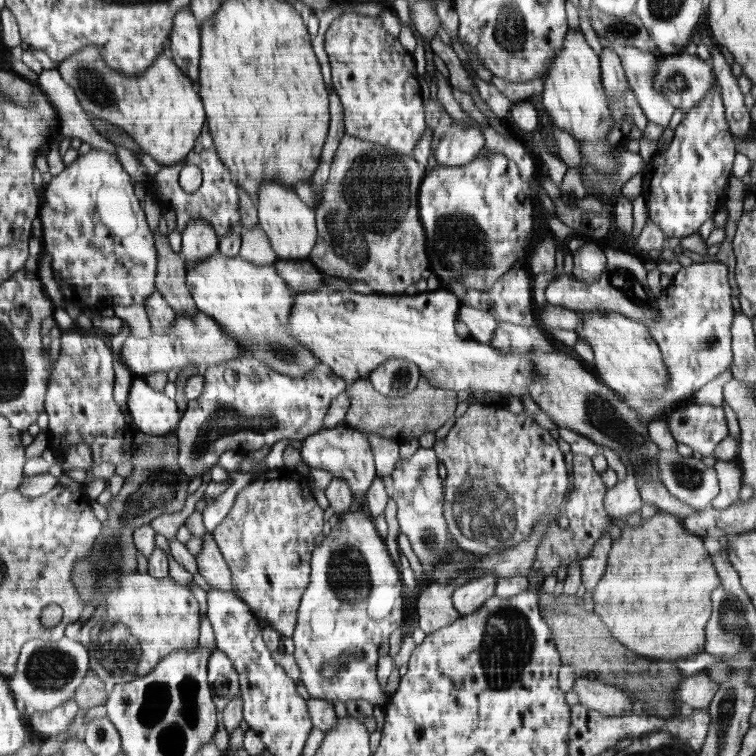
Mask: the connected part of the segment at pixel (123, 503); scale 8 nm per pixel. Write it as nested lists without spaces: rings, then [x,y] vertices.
[[[136,431],[135,437],[133,438],[134,445],[134,455],[132,456],[132,473],[129,476],[126,476],[126,481],[124,481],[124,485],[122,485],[122,489],[118,491],[117,495],[114,495],[111,498],[111,506],[112,511],[108,511],[108,519],[104,521],[105,527],[101,530],[101,537],[97,540],[97,543],[90,549],[90,553],[86,555],[86,557],[82,557],[82,559],[78,559],[76,563],[74,563],[72,578],[74,582],[74,587],[77,589],[77,592],[80,593],[81,600],[88,606],[90,602],[94,604],[94,606],[100,606],[102,604],[102,600],[107,596],[107,593],[112,593],[115,589],[119,588],[118,579],[122,576],[137,574],[137,548],[134,545],[133,535],[136,528],[140,528],[140,526],[148,525],[150,520],[154,520],[154,518],[158,518],[158,516],[162,516],[162,514],[166,514],[167,512],[180,511],[182,507],[184,507],[185,502],[187,501],[188,494],[186,493],[188,490],[188,486],[190,484],[190,480],[184,476],[184,472],[180,470],[180,466],[178,466],[178,451],[179,448],[179,440],[176,435],[168,436],[152,436],[150,434],[146,434],[142,431]]]

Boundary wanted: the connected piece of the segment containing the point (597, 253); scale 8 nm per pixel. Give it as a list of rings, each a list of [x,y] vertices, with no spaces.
[[[586,239],[578,250],[572,252],[572,257],[572,274],[582,283],[592,284],[605,272],[607,258],[601,243]]]

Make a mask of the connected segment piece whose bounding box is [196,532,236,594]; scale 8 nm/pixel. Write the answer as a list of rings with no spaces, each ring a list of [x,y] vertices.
[[[206,532],[203,536],[204,544],[202,553],[197,558],[199,574],[215,590],[236,594],[233,583],[233,572],[224,560],[224,554],[213,540],[212,534]]]

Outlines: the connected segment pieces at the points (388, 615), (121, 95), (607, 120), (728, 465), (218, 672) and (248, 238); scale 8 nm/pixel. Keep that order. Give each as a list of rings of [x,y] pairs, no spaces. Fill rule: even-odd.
[[[351,509],[339,516],[338,530],[326,535],[317,548],[313,561],[313,575],[310,587],[303,596],[301,610],[297,615],[297,628],[294,630],[294,656],[300,667],[301,682],[311,698],[334,702],[341,700],[367,700],[373,706],[385,705],[386,694],[376,680],[378,672],[378,648],[390,638],[392,630],[402,624],[404,600],[402,600],[402,580],[392,558],[388,556],[386,544],[382,542],[374,522],[362,510]],[[332,660],[342,660],[340,670],[330,678],[322,676],[322,667]]]
[[[86,47],[58,64],[56,69],[62,79],[74,88],[76,97],[87,115],[122,128],[140,146],[143,153],[150,154],[160,165],[170,166],[174,165],[174,162],[184,161],[184,156],[194,148],[204,128],[204,122],[207,122],[206,114],[204,114],[205,108],[202,108],[202,100],[194,92],[195,86],[192,86],[192,80],[181,68],[178,68],[172,59],[166,56],[159,55],[158,60],[152,67],[147,68],[146,72],[129,78],[106,65],[96,47]]]
[[[580,28],[566,32],[564,38],[565,48],[553,59],[544,82],[545,90],[542,92],[544,111],[550,116],[553,124],[560,130],[570,134],[580,144],[580,154],[592,168],[610,176],[616,172],[616,159],[614,152],[619,151],[624,141],[608,144],[606,138],[613,128],[615,121],[609,109],[609,98],[603,86],[603,68],[600,57],[586,44],[586,39]]]
[[[716,461],[714,468],[719,480],[719,491],[711,502],[713,508],[726,510],[730,504],[739,500],[740,488],[742,488],[742,471],[738,463],[733,461]]]
[[[214,650],[209,661],[209,684],[219,711],[230,703],[240,691],[240,674],[224,651]]]
[[[260,226],[244,230],[239,256],[256,265],[269,265],[276,260],[272,244]]]

